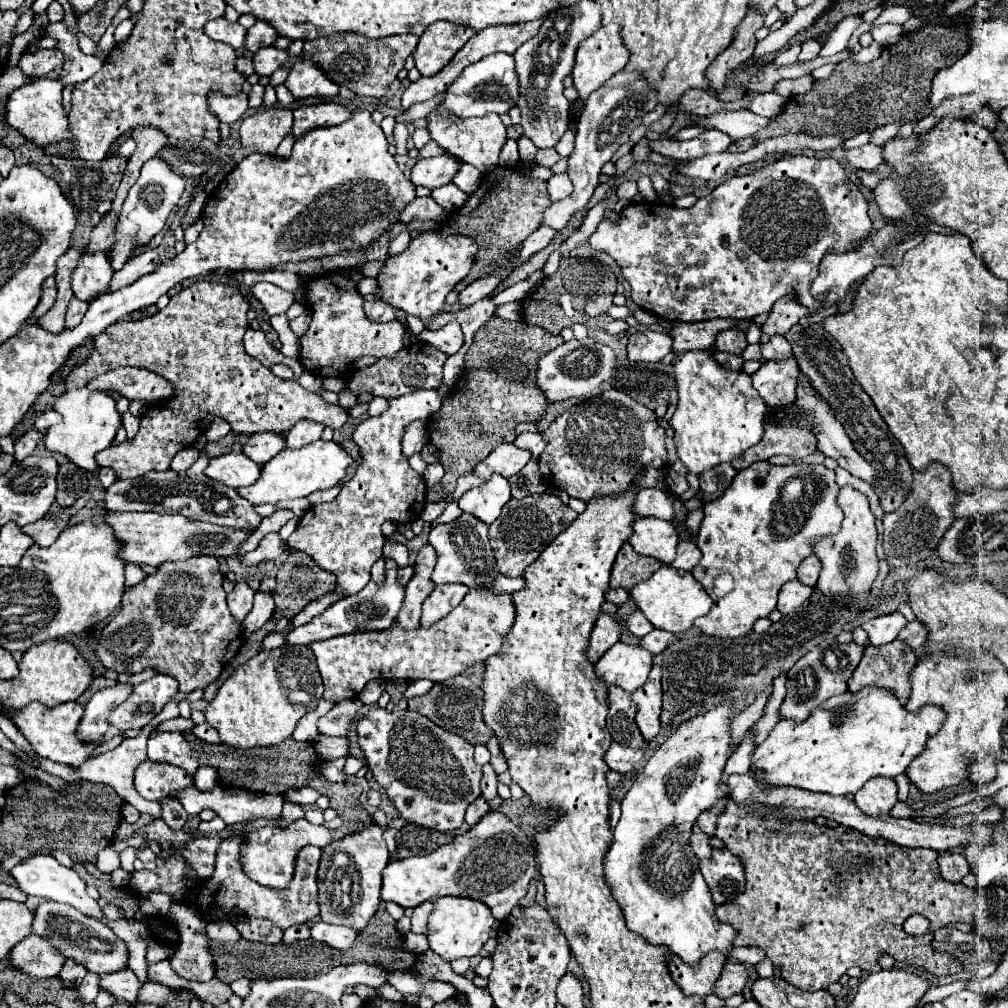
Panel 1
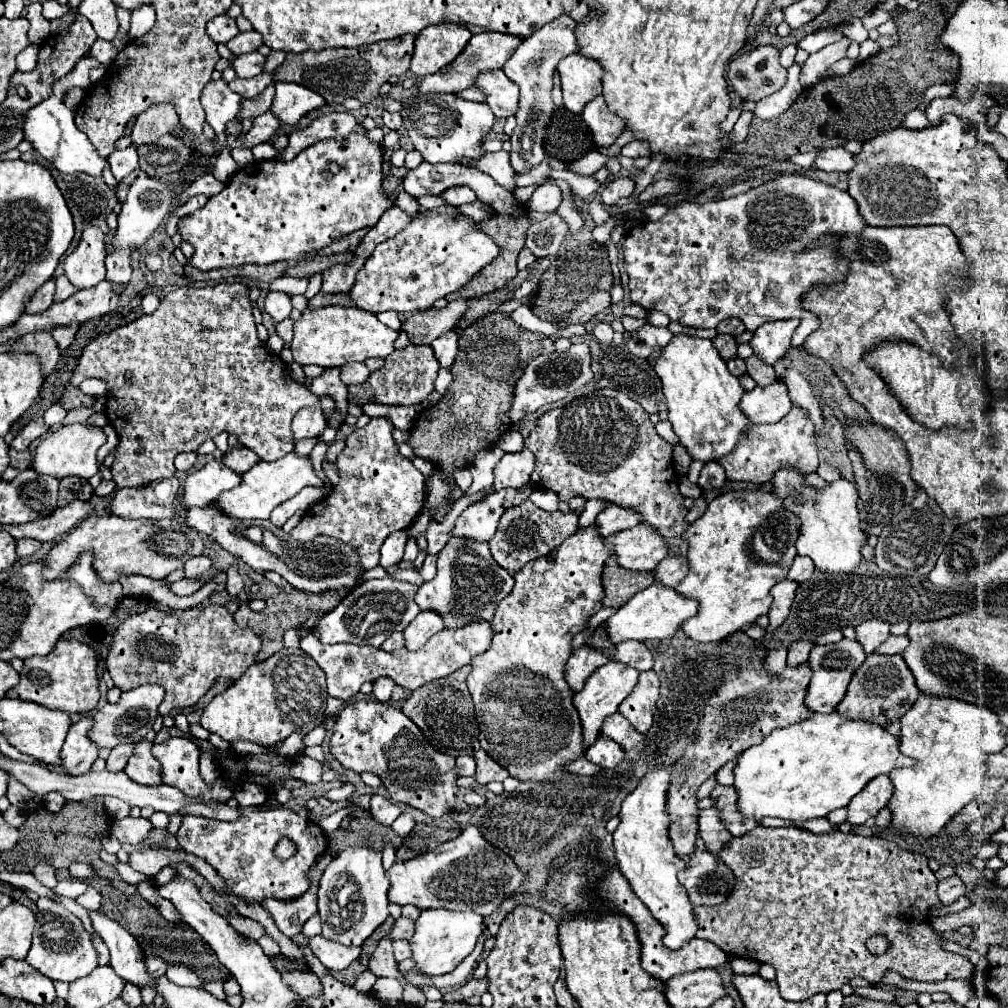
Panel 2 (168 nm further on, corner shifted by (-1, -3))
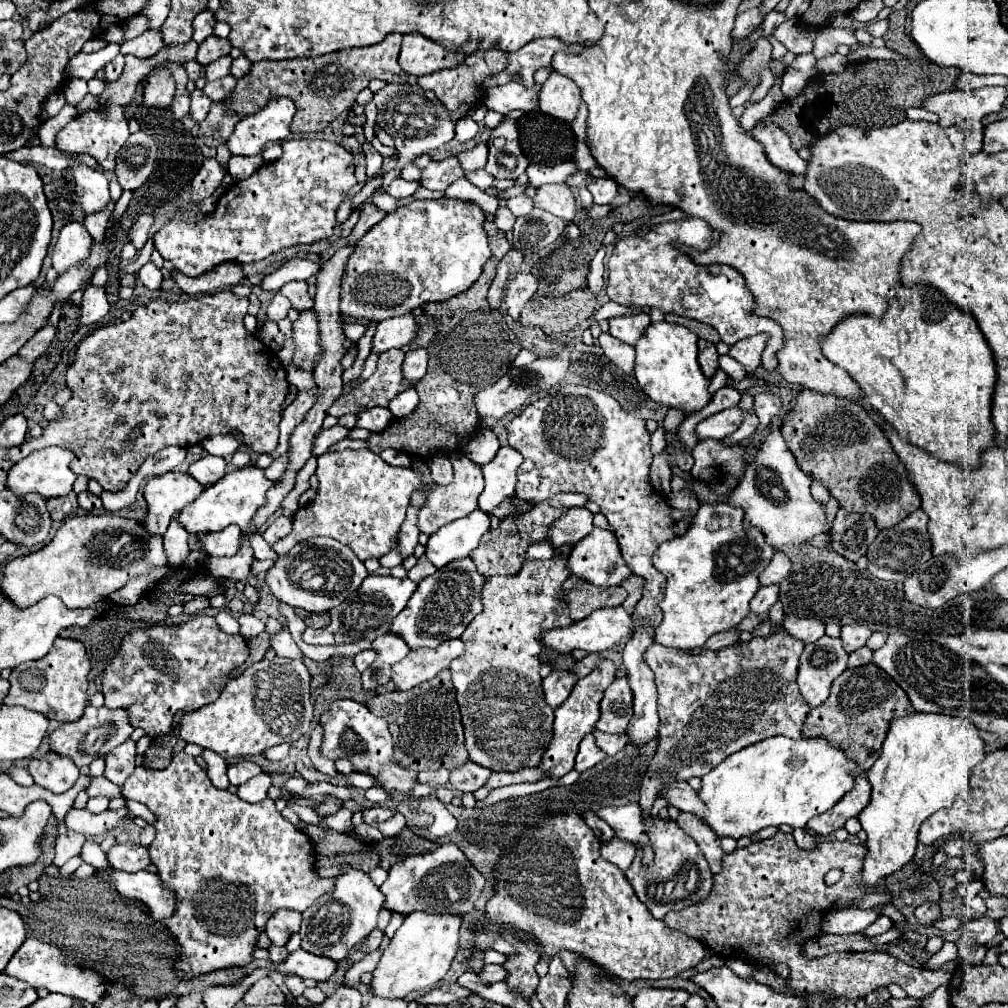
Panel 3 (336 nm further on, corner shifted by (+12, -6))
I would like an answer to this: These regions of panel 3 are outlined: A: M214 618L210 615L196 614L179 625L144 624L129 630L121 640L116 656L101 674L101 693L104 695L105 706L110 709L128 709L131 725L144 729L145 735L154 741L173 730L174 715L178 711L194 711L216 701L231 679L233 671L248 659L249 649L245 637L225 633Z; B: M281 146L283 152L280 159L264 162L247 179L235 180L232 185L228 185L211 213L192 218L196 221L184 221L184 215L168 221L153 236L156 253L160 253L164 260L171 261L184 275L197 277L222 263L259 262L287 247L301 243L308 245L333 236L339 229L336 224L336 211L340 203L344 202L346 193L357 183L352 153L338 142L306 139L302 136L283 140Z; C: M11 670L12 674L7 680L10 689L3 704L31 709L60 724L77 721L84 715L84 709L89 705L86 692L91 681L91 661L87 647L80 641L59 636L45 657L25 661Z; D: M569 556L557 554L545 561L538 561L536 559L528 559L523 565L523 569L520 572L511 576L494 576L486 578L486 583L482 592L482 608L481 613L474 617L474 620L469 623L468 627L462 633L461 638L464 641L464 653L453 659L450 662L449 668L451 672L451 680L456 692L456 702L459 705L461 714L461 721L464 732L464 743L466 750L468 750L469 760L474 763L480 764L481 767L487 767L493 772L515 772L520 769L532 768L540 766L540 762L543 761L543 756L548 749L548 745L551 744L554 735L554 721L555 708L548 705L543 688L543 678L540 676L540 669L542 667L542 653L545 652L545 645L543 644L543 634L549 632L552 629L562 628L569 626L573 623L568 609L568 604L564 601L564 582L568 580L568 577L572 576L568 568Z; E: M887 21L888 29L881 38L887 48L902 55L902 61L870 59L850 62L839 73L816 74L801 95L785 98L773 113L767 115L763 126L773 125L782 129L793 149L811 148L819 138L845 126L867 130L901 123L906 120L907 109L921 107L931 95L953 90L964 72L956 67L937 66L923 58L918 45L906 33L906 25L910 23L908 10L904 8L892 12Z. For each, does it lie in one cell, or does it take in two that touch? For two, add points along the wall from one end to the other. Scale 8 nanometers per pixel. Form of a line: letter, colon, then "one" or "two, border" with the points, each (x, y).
A: one
B: one
C: one
D: one
E: one

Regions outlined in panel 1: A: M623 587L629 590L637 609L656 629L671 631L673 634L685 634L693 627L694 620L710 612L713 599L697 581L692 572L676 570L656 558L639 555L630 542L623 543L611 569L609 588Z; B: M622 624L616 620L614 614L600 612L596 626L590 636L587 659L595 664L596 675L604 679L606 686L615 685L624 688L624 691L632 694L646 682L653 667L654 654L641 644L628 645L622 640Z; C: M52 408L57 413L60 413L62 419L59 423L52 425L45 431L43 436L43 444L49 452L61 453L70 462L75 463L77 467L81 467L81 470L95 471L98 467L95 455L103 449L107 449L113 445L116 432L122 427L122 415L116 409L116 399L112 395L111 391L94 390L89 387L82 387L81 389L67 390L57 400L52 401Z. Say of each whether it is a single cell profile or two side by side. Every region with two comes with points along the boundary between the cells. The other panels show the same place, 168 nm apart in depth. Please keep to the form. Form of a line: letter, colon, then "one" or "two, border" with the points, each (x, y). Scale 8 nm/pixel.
A: two, border (663, 564), (646, 578), (629, 590)
B: two, border (621, 640), (618, 640), (595, 664)
C: one

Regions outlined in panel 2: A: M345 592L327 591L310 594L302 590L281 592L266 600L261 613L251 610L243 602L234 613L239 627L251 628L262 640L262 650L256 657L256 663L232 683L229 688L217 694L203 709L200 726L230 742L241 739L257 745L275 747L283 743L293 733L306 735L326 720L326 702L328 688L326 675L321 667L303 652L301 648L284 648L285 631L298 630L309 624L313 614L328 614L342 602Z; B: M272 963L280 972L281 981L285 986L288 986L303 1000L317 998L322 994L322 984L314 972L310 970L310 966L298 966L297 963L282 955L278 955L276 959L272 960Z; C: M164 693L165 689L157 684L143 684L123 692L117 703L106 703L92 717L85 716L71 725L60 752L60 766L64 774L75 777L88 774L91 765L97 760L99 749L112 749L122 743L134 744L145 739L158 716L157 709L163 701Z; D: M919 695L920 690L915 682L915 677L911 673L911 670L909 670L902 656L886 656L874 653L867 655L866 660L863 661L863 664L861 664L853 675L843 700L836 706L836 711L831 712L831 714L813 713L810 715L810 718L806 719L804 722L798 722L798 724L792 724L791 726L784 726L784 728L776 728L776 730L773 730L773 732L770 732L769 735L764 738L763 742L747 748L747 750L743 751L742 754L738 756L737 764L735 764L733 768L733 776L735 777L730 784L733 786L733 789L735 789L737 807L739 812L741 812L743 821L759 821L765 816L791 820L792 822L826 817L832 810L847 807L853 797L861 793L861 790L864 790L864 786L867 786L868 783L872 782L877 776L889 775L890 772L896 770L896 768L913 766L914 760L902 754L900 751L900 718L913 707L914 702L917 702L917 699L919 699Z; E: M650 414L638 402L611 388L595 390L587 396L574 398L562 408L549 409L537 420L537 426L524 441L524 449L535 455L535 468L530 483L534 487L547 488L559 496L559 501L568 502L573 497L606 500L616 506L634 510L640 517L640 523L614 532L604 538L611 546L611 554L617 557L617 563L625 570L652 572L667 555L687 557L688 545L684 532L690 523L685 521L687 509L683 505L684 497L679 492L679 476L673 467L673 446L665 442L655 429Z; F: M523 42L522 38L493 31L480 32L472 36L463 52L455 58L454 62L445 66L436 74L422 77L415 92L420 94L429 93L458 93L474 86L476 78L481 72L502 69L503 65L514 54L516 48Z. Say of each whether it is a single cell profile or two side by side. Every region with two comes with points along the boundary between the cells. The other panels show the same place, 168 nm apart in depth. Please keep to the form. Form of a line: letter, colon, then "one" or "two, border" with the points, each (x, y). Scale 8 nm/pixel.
A: two, border (283, 648), (269, 656), (256, 663)
B: two, border (310, 970), (307, 972), (288, 970), (280, 973)
C: two, border (92, 716), (93, 723), (88, 729), (87, 737), (98, 749)
D: two, border (836, 711), (850, 718), (875, 722), (894, 736), (899, 737)
E: two, border (640, 523), (651, 526), (661, 535), (667, 545), (668, 554)
F: one

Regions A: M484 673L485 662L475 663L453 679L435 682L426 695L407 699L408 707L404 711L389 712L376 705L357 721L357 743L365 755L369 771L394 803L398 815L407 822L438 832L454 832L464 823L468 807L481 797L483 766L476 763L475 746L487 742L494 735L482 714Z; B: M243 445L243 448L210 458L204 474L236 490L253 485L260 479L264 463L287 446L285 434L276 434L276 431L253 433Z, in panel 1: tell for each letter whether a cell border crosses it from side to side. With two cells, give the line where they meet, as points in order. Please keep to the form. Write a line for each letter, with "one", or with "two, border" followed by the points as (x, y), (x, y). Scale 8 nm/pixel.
A: two, border (407, 709), (425, 714), (433, 722), (446, 730), (460, 734), (475, 745)
B: two, border (240, 448), (244, 454), (262, 466)

